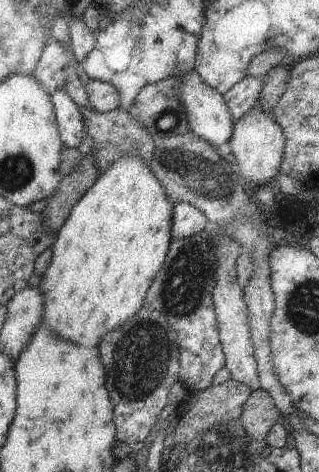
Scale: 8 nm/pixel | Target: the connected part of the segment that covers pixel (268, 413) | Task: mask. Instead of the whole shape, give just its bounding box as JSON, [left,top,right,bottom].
[239,388,280,446]

